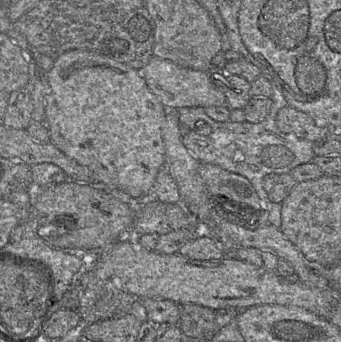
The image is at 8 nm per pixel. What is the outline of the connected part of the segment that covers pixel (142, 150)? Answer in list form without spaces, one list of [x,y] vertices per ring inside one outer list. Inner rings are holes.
[[[74,49],[67,51],[54,59],[53,67],[46,74],[46,80],[48,92],[45,104],[45,124],[49,130],[50,142],[67,157],[73,159],[78,164],[87,167],[95,180],[106,185],[109,190],[120,190],[125,193],[132,202],[145,201],[151,198],[156,176],[160,169],[165,165],[163,127],[167,116],[167,108],[163,105],[159,97],[150,90],[141,71],[96,51]]]

